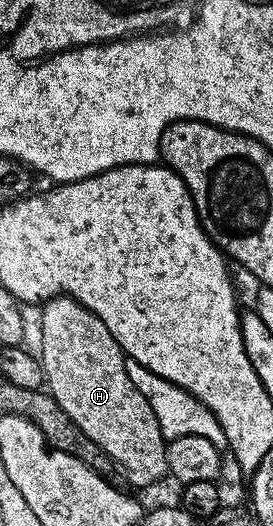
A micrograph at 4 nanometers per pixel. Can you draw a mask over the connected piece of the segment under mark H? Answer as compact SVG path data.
M53 296L39 309L40 352L47 391L110 458L136 488L148 488L168 476L166 437L150 410L150 402L138 394L126 374L125 354L110 334L106 322L71 296Z

